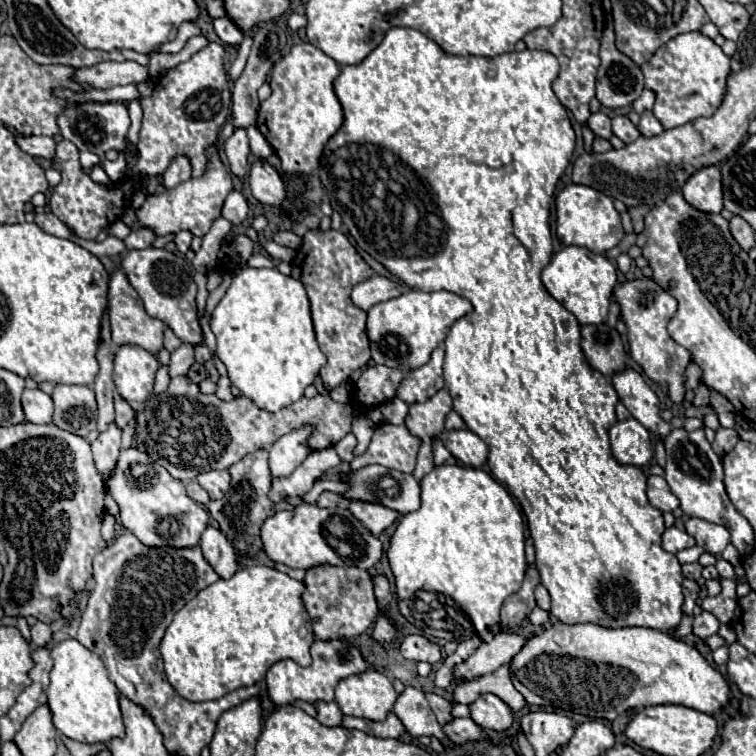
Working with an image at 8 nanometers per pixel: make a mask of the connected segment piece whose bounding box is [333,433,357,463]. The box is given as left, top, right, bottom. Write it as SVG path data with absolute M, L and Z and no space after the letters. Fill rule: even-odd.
M347 433L343 439L339 439L333 447L335 447L335 451L339 453L339 457L341 457L341 461L351 461L353 459L353 449L355 449L355 443L357 443L357 439L355 439L355 435L353 433Z

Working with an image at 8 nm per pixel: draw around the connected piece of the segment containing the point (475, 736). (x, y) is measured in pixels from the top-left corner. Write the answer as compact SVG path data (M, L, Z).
M455 719L451 725L443 727L449 739L457 745L467 743L467 741L485 741L487 733L473 721L473 719Z

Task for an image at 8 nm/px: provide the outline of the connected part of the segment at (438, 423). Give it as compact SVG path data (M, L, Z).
M441 389L435 397L425 403L409 405L409 413L405 417L405 427L411 435L421 441L435 441L443 435L445 415L453 409L453 401L447 389Z

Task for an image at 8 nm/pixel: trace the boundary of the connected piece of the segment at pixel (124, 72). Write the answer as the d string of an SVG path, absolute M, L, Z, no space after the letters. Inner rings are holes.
M105 61L87 69L77 69L75 79L83 85L95 87L95 89L111 89L115 85L127 85L127 83L143 83L149 79L149 67L139 65L135 61Z

